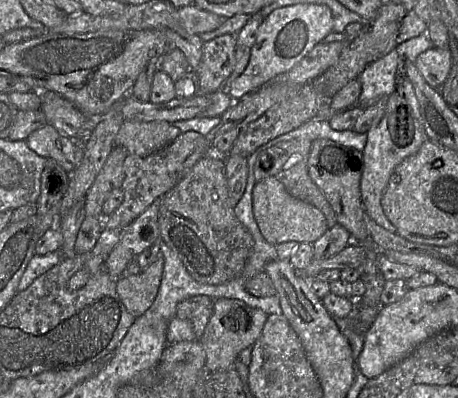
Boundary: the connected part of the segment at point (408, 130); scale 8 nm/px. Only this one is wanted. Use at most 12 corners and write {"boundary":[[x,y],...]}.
{"boundary":[[402,74],[366,135],[364,213],[396,233],[381,198],[396,166],[425,140],[413,85]]}

